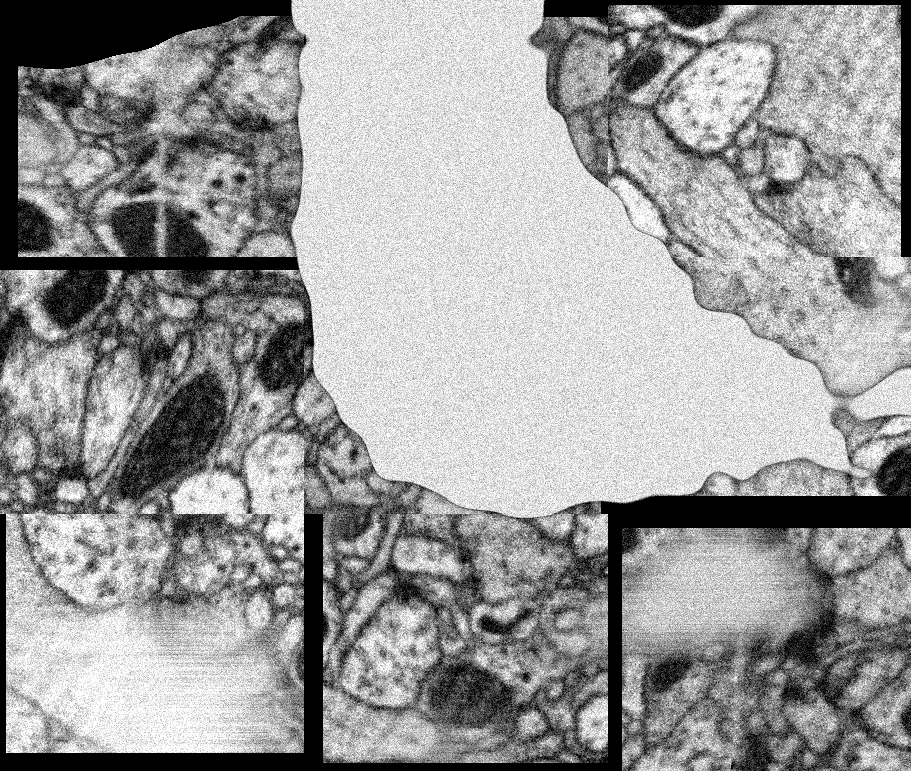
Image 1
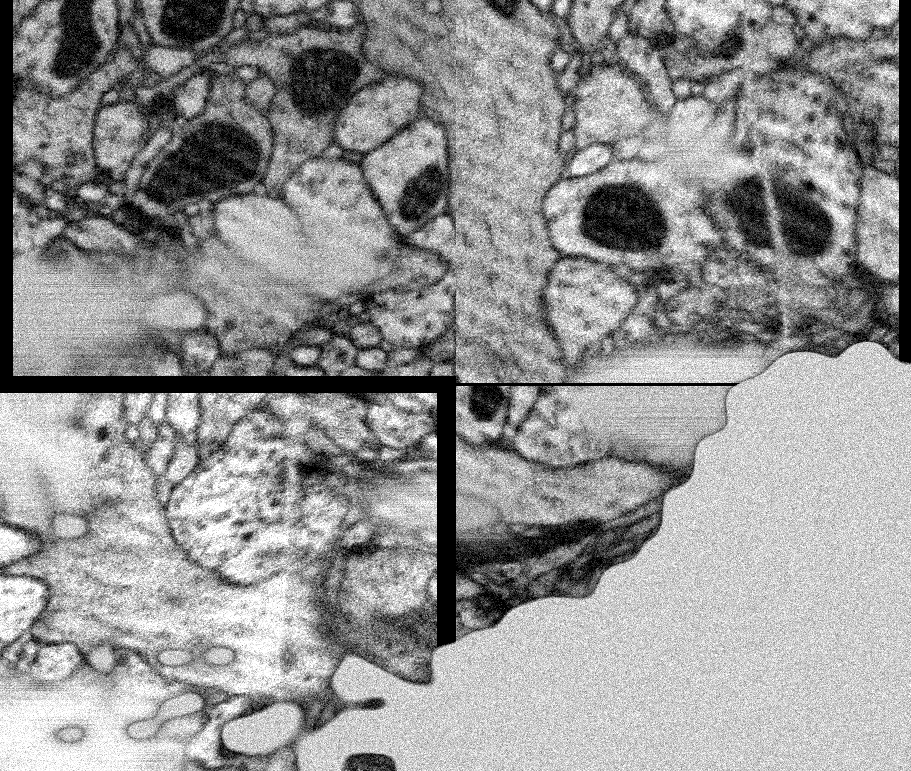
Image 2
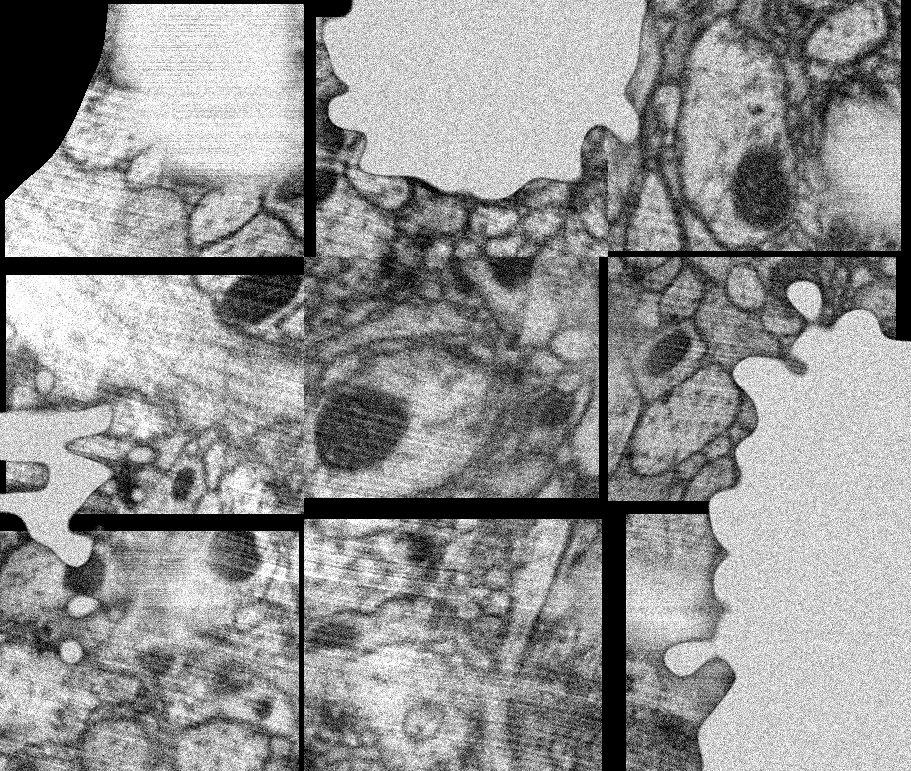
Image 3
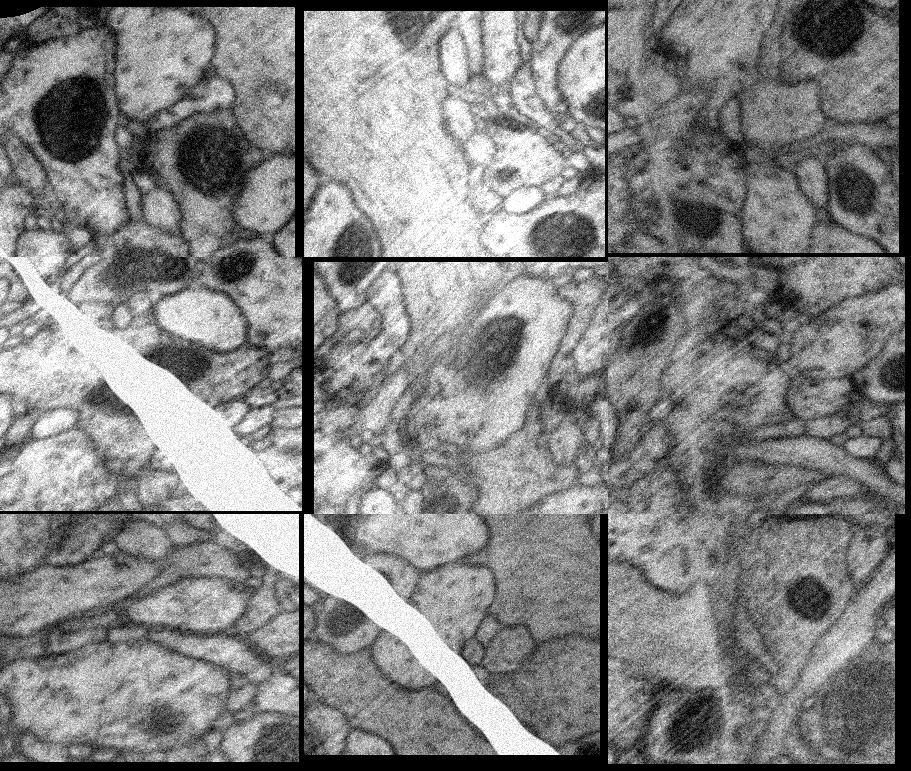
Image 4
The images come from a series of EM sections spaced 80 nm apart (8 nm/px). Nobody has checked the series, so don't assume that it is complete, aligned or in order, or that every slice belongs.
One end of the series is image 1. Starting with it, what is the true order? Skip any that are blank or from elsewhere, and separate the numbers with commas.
1, 2, 4, 3

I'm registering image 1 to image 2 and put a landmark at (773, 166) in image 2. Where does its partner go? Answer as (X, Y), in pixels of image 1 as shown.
(172, 208)

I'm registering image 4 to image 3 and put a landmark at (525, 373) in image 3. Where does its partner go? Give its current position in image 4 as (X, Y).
(412, 476)

